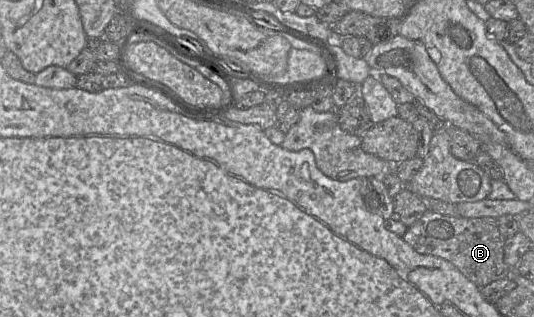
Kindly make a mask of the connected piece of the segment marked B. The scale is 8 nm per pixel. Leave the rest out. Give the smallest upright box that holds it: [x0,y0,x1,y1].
[402,210,512,288]

